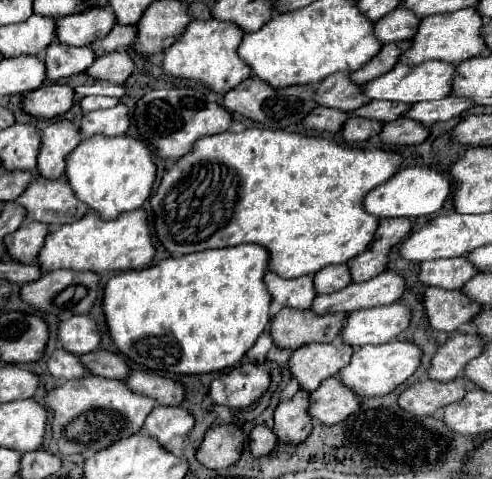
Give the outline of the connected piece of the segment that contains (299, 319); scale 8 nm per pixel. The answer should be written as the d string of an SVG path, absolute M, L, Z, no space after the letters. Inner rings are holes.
M283 308L271 320L271 338L277 348L297 350L311 342L335 342L345 316L317 316L311 310Z

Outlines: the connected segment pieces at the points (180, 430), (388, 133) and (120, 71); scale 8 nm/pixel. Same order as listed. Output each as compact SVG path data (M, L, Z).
M155 406L141 432L147 436L153 436L163 448L177 436L185 436L189 434L189 430L193 428L193 416L179 408L179 406Z
M401 116L395 122L383 124L383 130L379 134L381 142L389 146L415 146L415 144L421 144L427 136L429 136L429 130L425 126L405 116Z
M111 52L95 58L95 62L85 70L87 76L95 80L107 80L111 84L123 84L133 72L133 60L127 52Z

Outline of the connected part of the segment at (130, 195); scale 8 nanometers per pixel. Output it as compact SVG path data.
M93 136L81 142L69 156L65 166L65 176L75 196L97 212L103 220L113 220L123 212L131 212L143 206L149 198L155 182L155 162L147 142L133 140L127 136L105 138Z

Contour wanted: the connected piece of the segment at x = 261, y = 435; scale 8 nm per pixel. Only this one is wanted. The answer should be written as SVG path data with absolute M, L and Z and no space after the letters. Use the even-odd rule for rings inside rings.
M259 424L251 430L251 434L249 434L249 452L251 452L251 456L255 456L255 458L267 456L275 446L277 446L277 436L273 434L271 428Z

